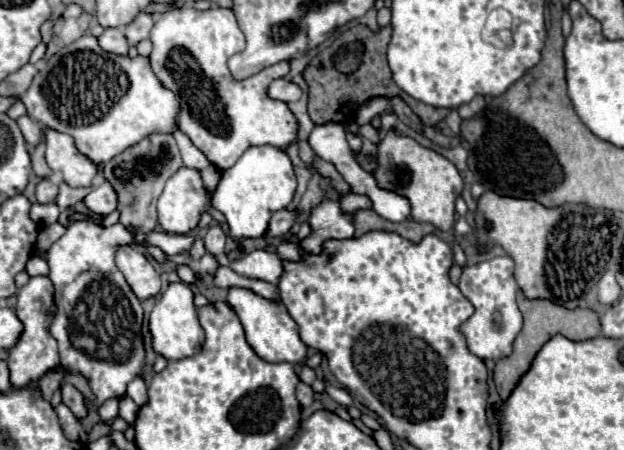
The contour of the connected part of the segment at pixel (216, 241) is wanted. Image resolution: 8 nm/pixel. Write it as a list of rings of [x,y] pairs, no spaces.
[[[214,212],[214,214],[216,214],[216,222],[218,224],[208,228],[208,234],[204,236],[204,244],[206,244],[206,250],[216,256],[216,260],[218,260],[220,266],[230,266],[230,260],[224,254],[224,244],[226,244],[226,232],[222,228],[224,216],[220,212]]]

